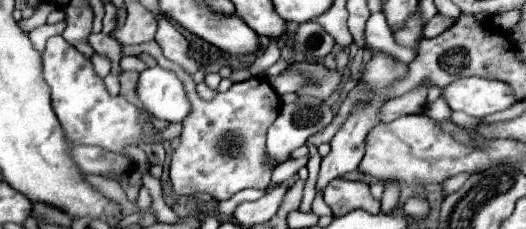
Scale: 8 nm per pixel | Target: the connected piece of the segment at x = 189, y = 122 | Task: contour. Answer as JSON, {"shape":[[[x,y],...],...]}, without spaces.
{"shape":[[[156,42],[124,46],[124,54],[138,56],[142,52],[154,56],[158,66],[176,72],[192,106],[190,114],[182,120],[182,140],[170,164],[170,180],[174,184],[174,192],[182,196],[204,192],[210,194],[216,202],[222,202],[244,188],[266,190],[272,176],[272,170],[268,164],[264,164],[266,130],[276,120],[280,110],[280,96],[274,92],[274,88],[264,78],[252,78],[234,84],[228,92],[218,92],[214,100],[206,102],[196,94],[192,76],[186,74],[178,64],[166,60]]]}

